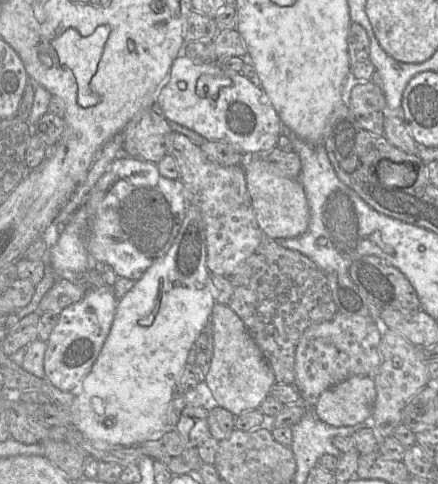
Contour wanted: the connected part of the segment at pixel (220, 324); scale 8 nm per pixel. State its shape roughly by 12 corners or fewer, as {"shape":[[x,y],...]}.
{"shape":[[228,304],[211,313],[205,382],[234,416],[258,409],[274,373]]}

